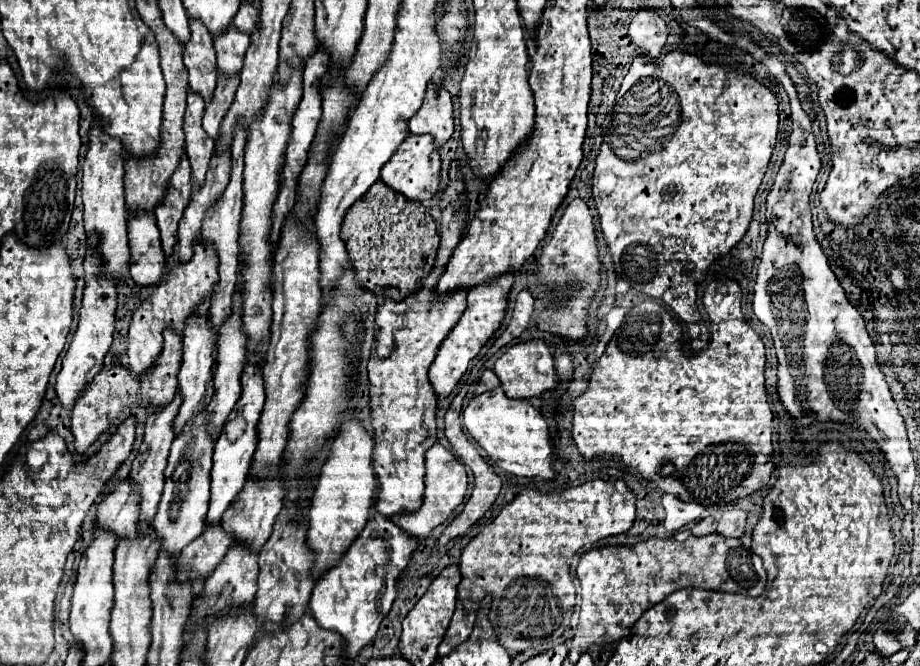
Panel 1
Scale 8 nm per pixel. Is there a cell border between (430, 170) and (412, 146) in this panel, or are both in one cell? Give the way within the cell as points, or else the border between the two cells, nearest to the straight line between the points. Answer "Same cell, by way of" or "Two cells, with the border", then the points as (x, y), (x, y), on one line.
Same cell, by way of (429, 171)

